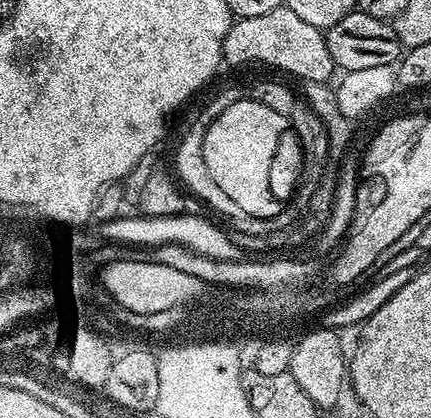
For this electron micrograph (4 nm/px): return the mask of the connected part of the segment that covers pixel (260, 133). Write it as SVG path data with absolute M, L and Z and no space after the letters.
M237 98L208 126L204 158L212 181L253 219L273 219L281 211L281 201L273 198L273 190L269 190L269 165L281 134L288 128L288 117L250 98Z

